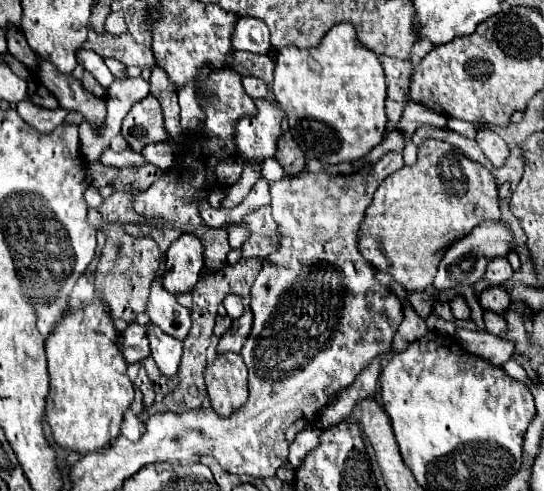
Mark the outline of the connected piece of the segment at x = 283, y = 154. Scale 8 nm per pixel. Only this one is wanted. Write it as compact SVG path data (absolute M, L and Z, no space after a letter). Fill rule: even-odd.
M285 131L283 137L279 139L279 149L277 149L275 159L281 163L285 173L291 175L291 177L305 169L305 155L303 155L303 151L299 149L299 145L295 143L295 139L291 137L289 131Z

